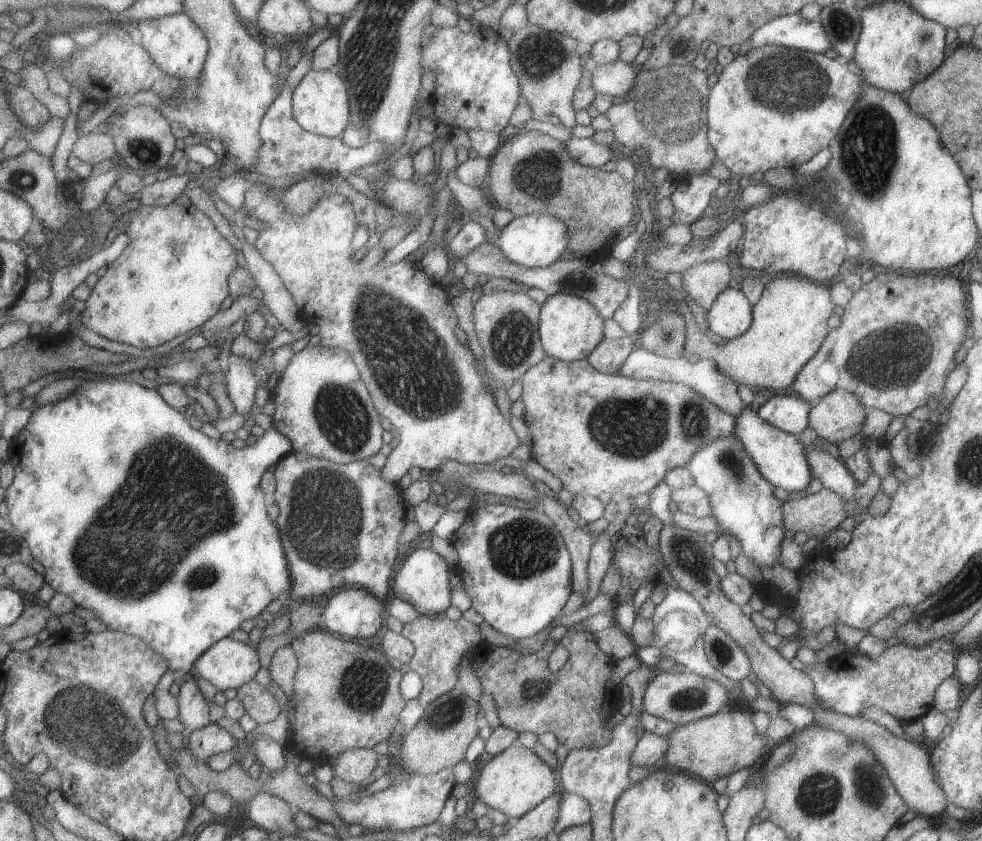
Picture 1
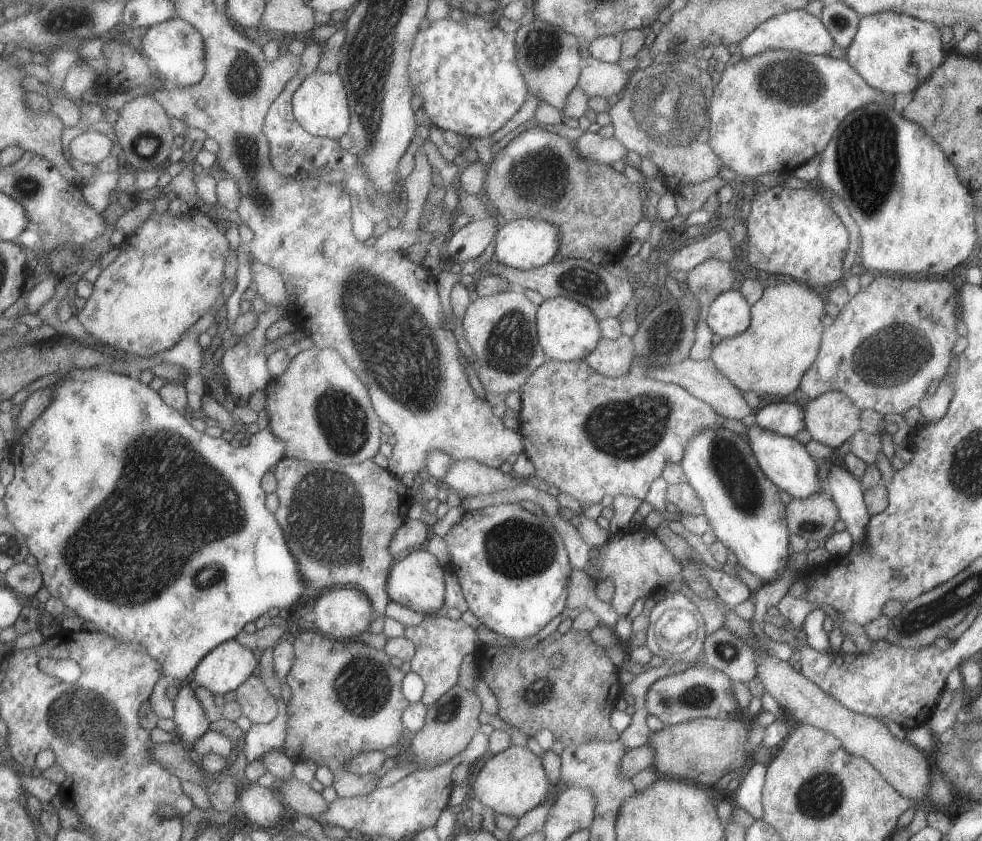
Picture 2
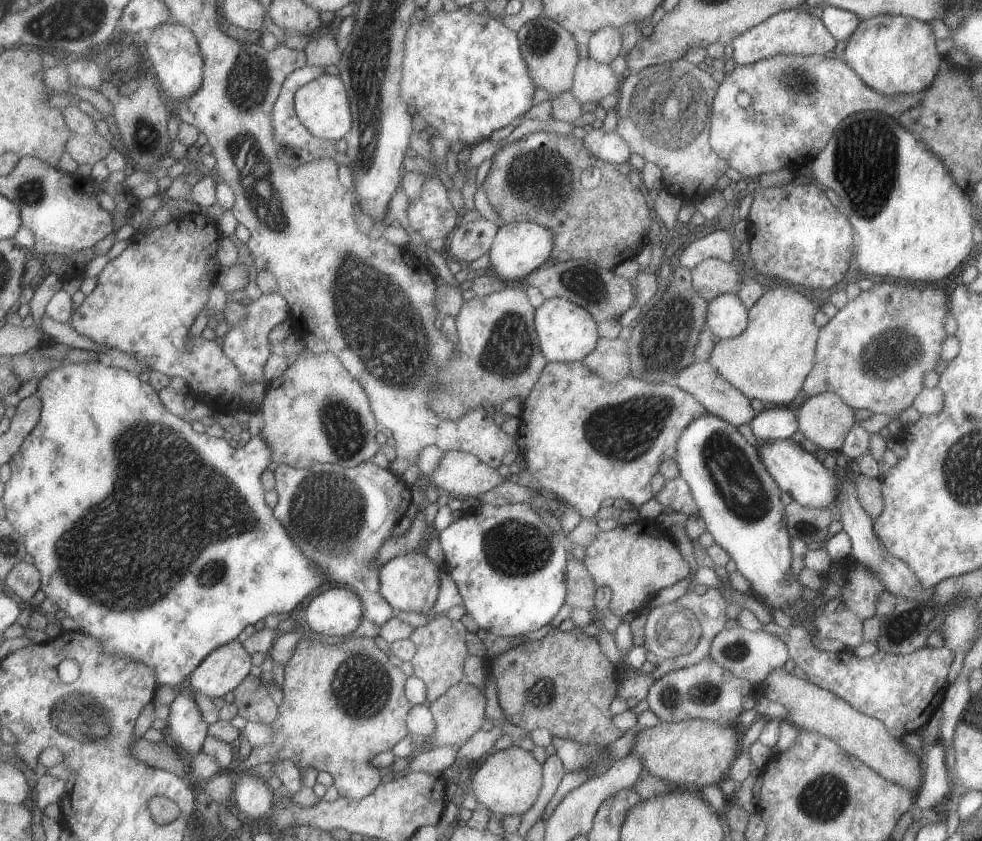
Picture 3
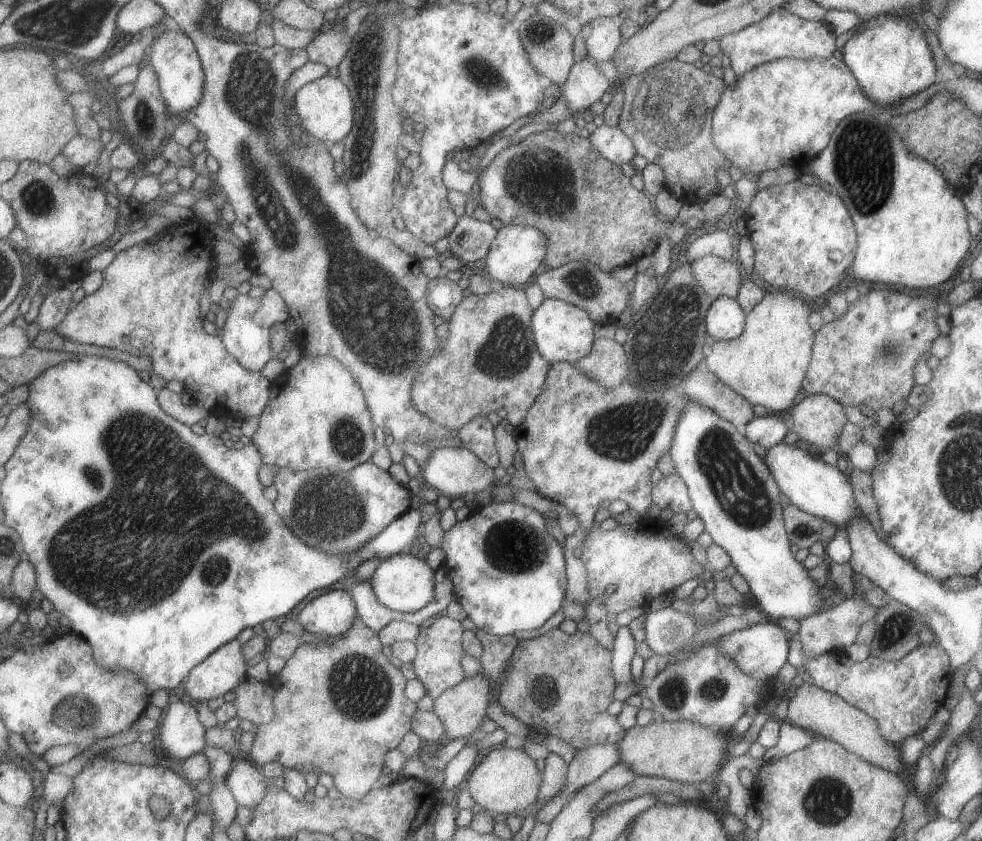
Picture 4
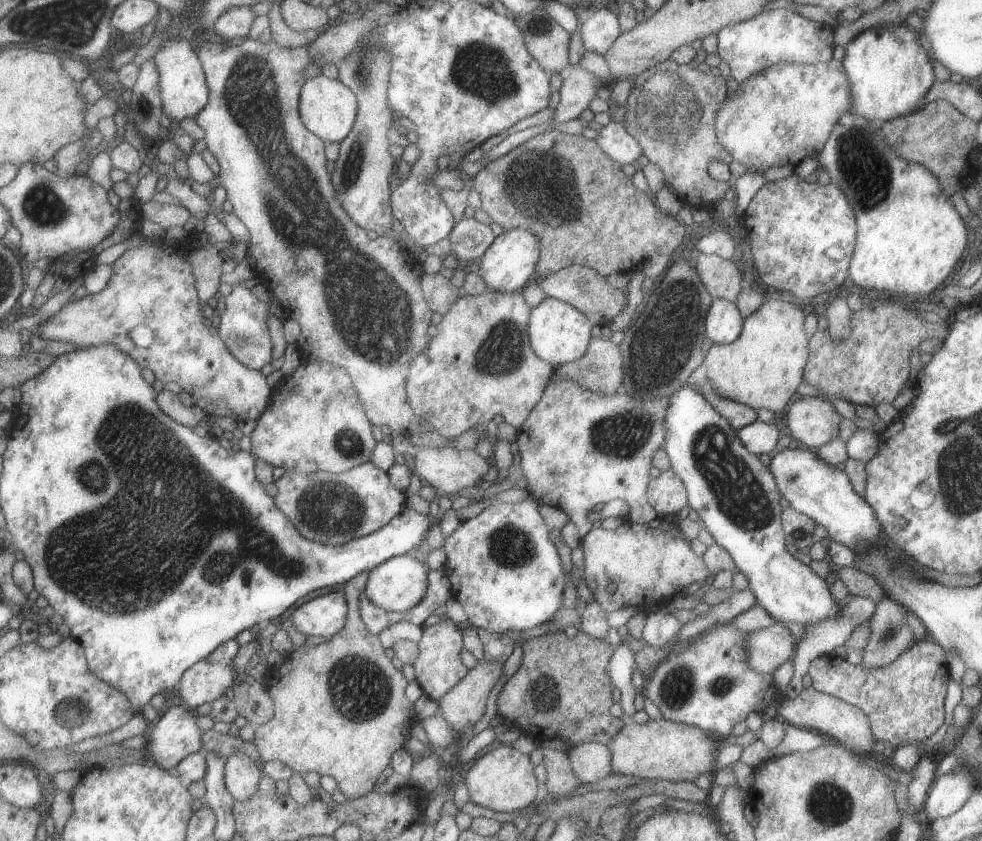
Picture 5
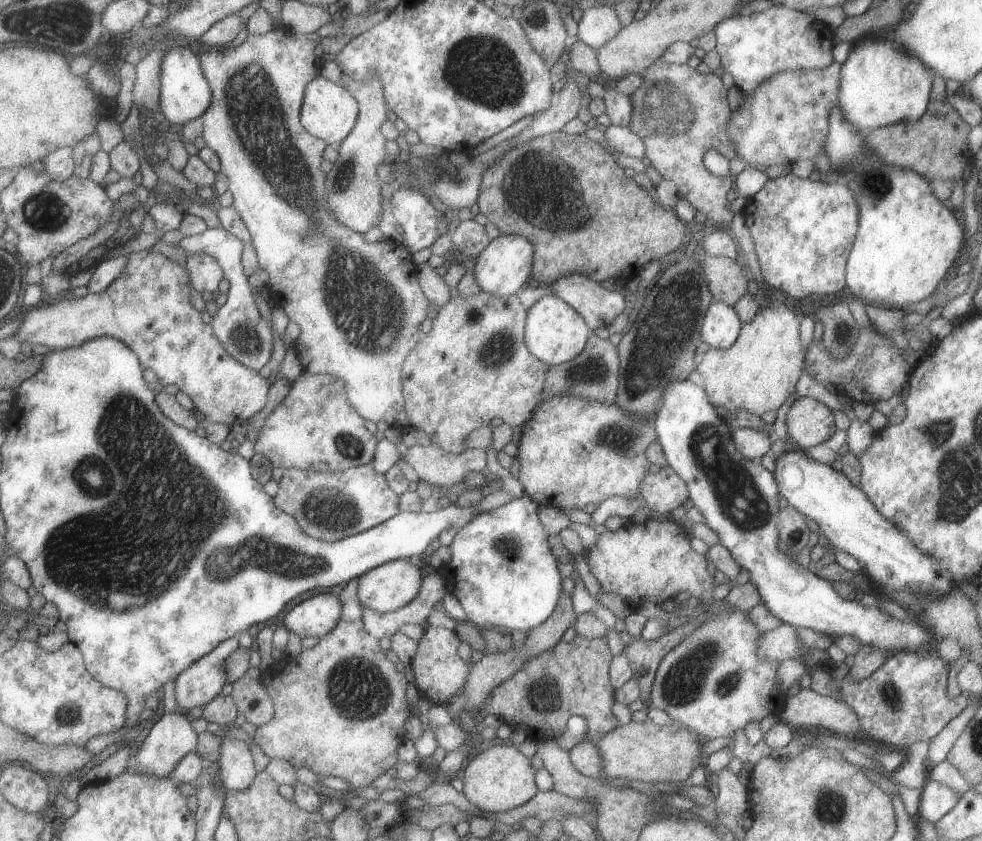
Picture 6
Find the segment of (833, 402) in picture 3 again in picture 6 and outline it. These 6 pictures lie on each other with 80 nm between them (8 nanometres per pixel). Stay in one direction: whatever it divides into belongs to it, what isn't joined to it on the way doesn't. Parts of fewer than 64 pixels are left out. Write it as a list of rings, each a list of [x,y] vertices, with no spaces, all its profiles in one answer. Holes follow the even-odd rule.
[[[797,397],[785,421],[789,441],[800,449],[825,442],[837,430],[832,410],[811,397]]]

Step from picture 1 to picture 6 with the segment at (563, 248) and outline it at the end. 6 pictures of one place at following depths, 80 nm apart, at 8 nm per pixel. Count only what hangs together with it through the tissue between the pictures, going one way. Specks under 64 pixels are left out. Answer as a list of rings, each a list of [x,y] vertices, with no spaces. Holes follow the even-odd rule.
[[[501,234],[486,249],[475,254],[477,263],[473,272],[483,291],[498,297],[509,297],[517,294],[523,287],[523,282],[529,278],[531,262],[534,262],[531,256],[534,256],[534,245],[530,239],[518,234]]]

